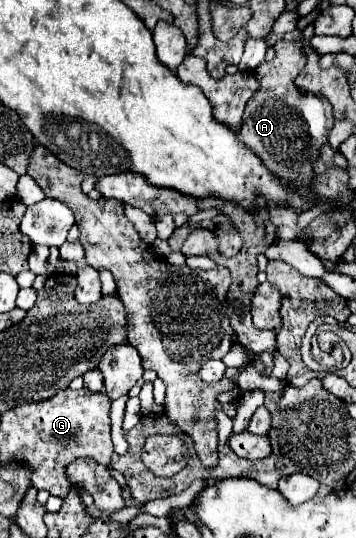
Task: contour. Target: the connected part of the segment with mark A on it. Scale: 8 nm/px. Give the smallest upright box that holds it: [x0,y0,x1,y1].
[240,41,328,187]

